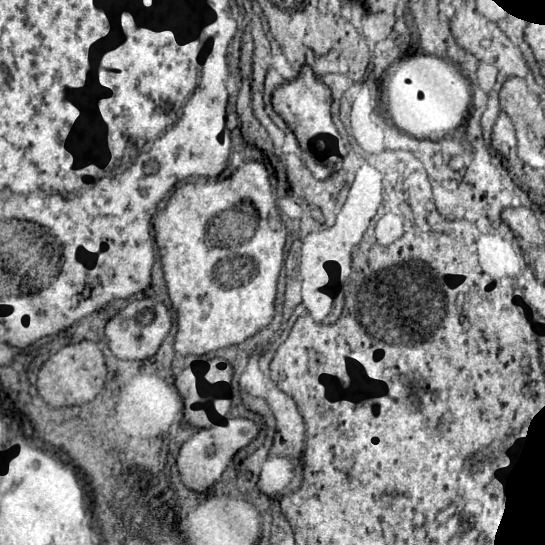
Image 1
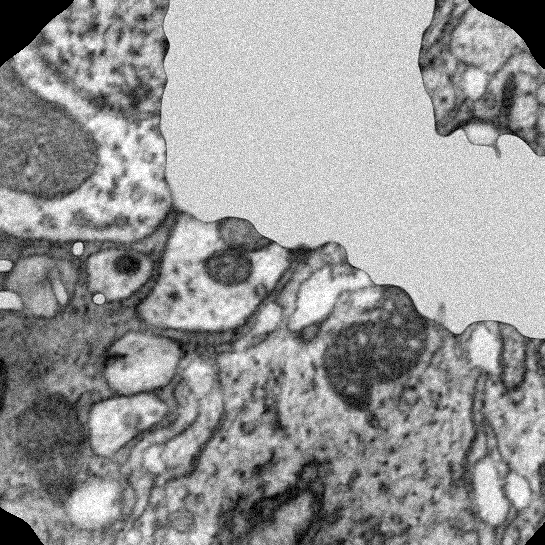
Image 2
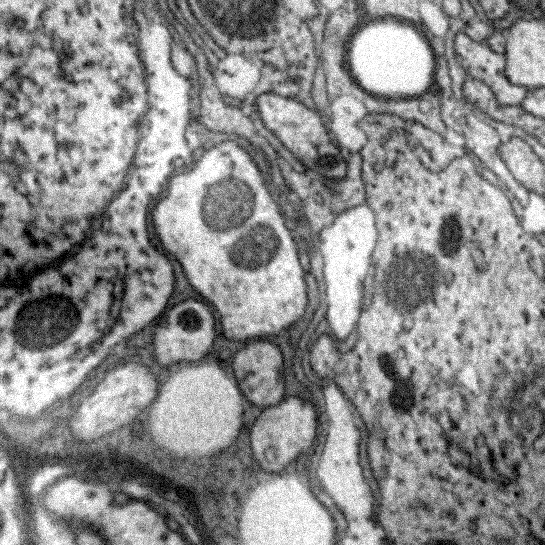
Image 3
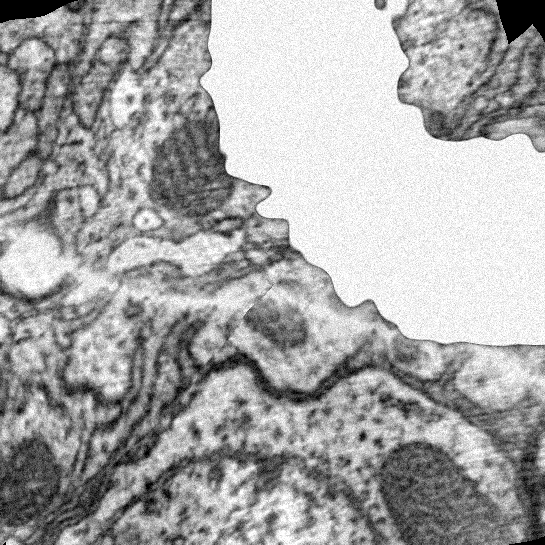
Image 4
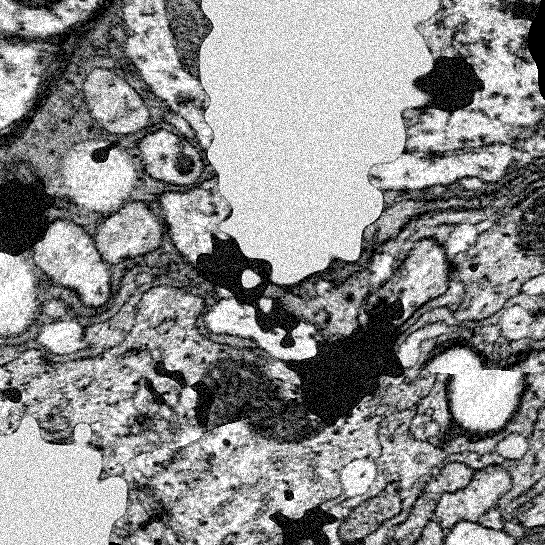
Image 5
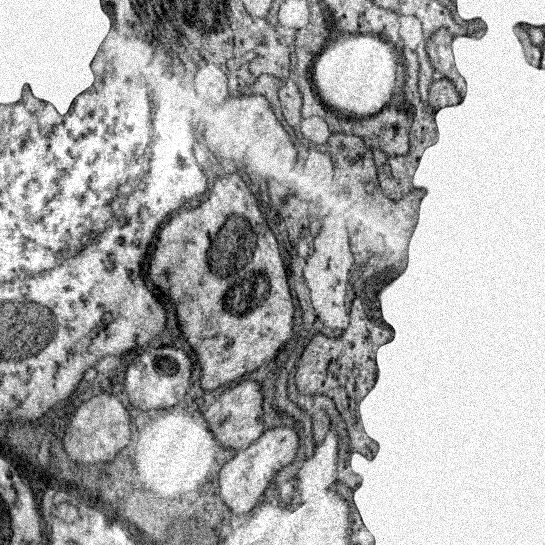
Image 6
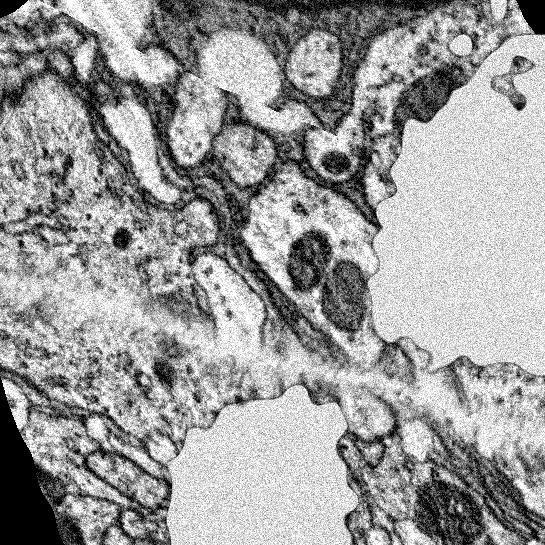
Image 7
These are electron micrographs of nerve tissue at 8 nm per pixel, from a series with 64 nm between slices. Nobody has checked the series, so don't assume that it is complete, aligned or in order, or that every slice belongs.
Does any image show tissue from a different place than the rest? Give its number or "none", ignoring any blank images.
none

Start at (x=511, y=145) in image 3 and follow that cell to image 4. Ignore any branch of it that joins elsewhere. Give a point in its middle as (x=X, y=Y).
(x=108, y=59)

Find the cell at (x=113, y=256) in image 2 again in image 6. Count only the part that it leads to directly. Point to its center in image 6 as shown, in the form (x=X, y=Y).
(x=160, y=380)

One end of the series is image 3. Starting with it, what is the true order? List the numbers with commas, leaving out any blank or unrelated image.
3, 7, 6, 5, 1, 4, 2

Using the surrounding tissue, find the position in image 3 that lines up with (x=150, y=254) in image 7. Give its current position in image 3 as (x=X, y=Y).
(x=381, y=366)

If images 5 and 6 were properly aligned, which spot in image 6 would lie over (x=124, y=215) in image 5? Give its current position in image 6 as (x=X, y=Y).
(x=215, y=428)

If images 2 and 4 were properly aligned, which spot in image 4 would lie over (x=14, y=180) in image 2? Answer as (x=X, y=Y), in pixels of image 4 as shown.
(x=460, y=481)

